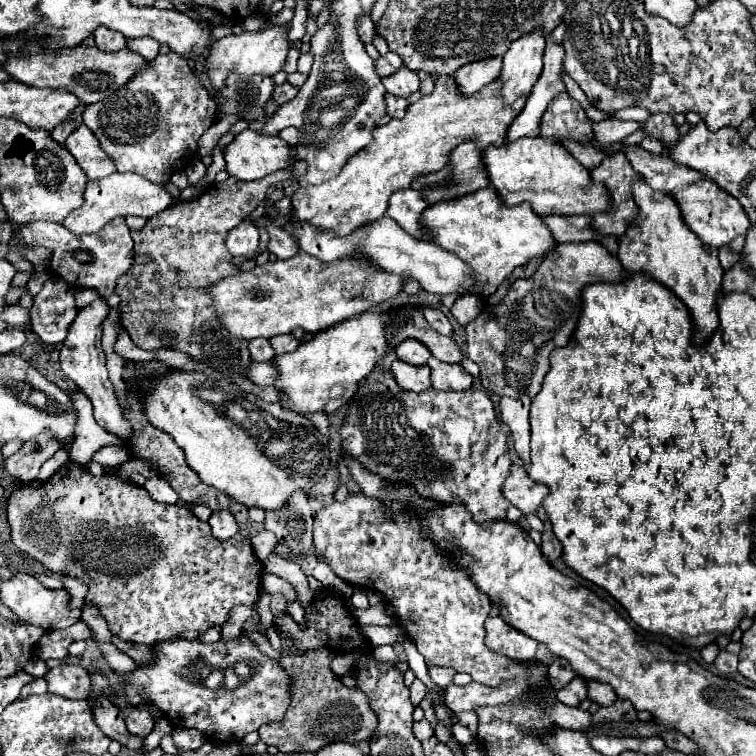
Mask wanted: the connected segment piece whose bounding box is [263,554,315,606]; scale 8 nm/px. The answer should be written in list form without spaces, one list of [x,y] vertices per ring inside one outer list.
[[[271,554],[269,560],[263,562],[263,572],[285,578],[287,582],[293,584],[297,596],[303,600],[303,606],[309,606],[311,604],[311,600],[313,600],[315,594],[309,590],[307,576],[303,574],[303,570],[299,568],[297,562],[291,562],[291,560],[285,560],[285,558],[277,556],[277,554]]]

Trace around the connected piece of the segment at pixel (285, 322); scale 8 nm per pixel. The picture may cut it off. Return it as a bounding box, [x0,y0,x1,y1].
[209,254,407,340]

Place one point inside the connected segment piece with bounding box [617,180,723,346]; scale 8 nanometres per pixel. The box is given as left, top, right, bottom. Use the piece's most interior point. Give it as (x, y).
(658, 244)

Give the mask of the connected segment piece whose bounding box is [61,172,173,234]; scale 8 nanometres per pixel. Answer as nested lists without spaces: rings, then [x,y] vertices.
[[[115,172],[109,178],[87,182],[85,204],[81,208],[73,210],[61,224],[65,228],[69,228],[73,234],[93,234],[117,216],[123,216],[123,218],[125,216],[151,218],[153,214],[165,210],[171,204],[173,204],[173,196],[163,186],[157,186],[157,184],[145,180],[143,176],[137,176],[137,174],[131,174],[131,172],[125,172],[125,174]]]

